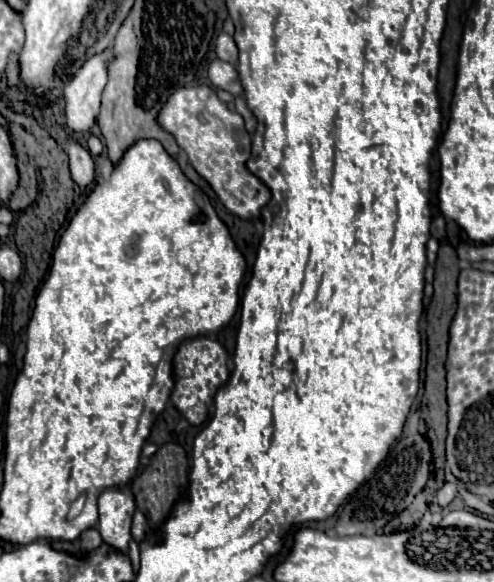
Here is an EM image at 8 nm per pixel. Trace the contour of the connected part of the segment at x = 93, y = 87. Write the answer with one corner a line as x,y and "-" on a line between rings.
110,49
94,55
94,59
88,59
82,69
74,73
74,79
64,89
70,131
88,131
96,123
100,97
106,87
106,63
110,63
110,59
114,59

